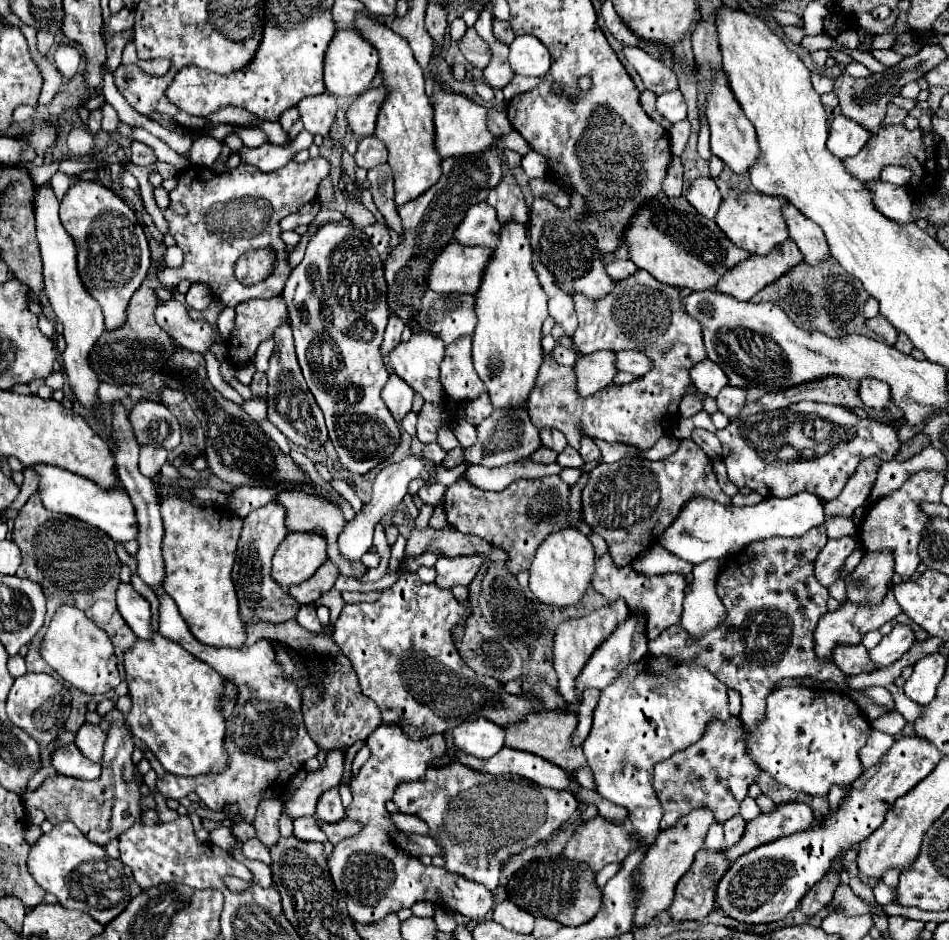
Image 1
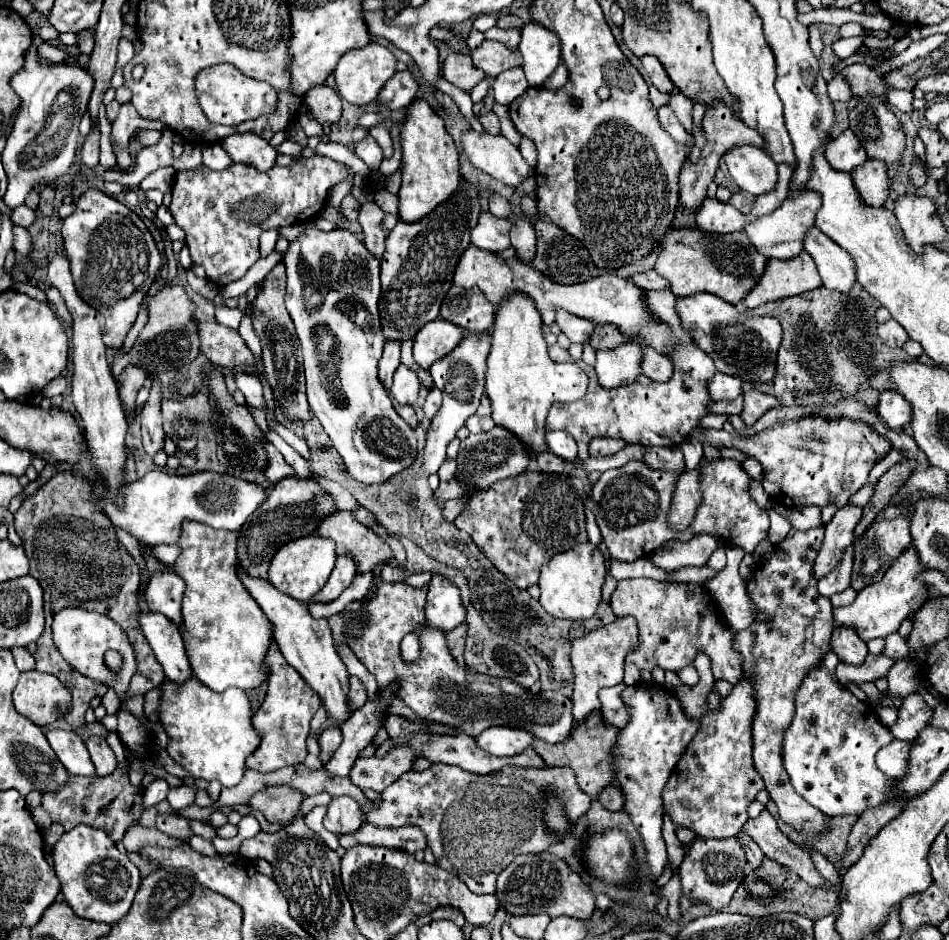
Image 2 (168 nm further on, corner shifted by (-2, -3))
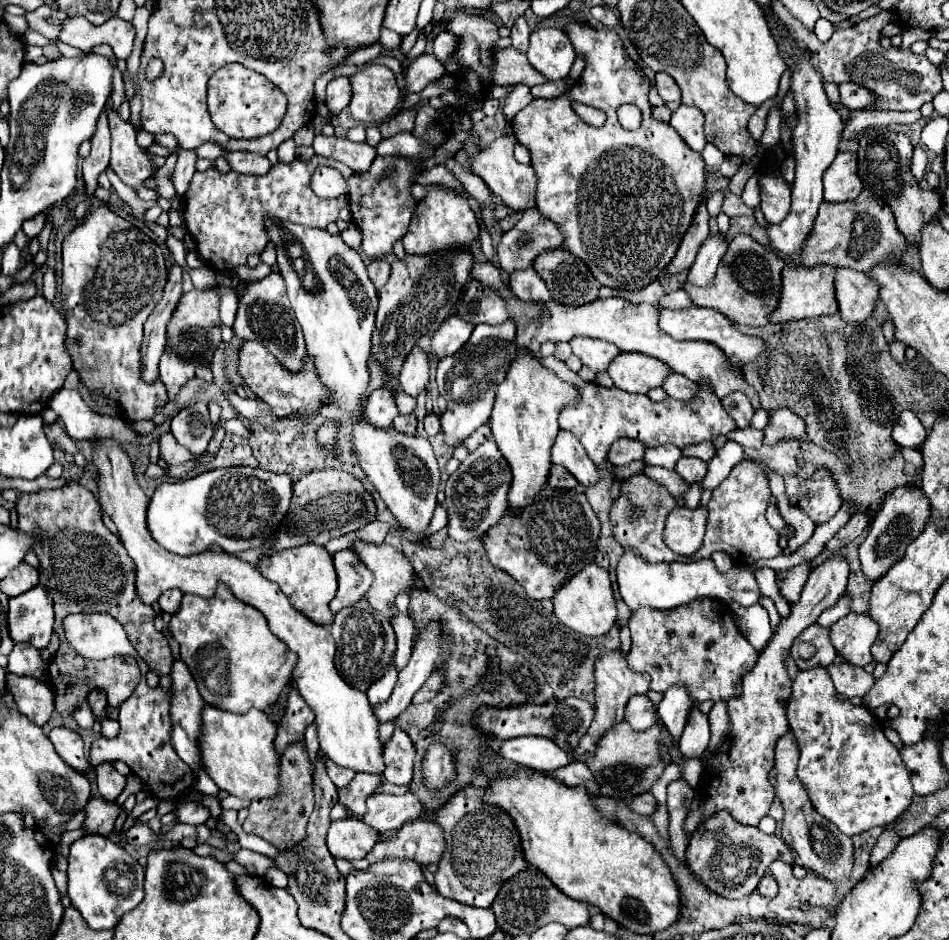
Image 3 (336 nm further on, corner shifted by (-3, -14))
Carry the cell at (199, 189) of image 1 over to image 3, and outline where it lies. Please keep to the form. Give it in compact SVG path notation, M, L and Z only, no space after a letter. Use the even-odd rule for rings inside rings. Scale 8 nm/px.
M318 155L312 159L312 163L302 163L298 159L290 165L278 163L270 169L270 173L260 177L240 175L234 171L222 175L216 169L194 173L184 195L184 221L188 223L188 233L192 235L202 261L218 273L246 265L248 255L262 253L268 243L268 231L264 227L266 219L276 223L292 221L296 225L316 229L326 229L328 223L336 221L340 209L348 207L350 201L346 195L338 199L320 199L312 193L310 175L318 165L334 167L346 175L346 179L354 175L348 165L334 159L320 159Z

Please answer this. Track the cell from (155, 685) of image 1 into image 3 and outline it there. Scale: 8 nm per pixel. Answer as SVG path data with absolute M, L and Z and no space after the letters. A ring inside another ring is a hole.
M202 707L200 725L200 767L220 791L242 799L262 799L274 797L278 791L278 771L280 757L274 751L276 723L272 723L264 711L252 709L244 715L232 711L220 711L218 707Z

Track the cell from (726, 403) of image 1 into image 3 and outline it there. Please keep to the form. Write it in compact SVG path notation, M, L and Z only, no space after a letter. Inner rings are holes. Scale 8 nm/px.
M782 407L782 409L768 411L768 413L770 413L770 421L764 429L764 445L772 445L784 437L806 439L804 421L798 419L798 415L794 415L790 409Z

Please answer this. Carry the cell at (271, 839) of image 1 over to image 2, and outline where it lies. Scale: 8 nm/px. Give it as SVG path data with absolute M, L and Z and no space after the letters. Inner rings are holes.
M267 786L247 802L247 808L261 812L271 824L285 826L295 818L303 800L305 794L291 786Z

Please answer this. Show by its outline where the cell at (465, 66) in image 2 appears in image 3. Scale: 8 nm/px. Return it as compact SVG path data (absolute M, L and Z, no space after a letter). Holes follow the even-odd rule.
M420 55L416 57L408 69L406 69L406 83L404 83L404 95L412 95L412 93L420 93L430 81L436 81L440 77L444 77L444 67L442 63L434 57L434 55Z

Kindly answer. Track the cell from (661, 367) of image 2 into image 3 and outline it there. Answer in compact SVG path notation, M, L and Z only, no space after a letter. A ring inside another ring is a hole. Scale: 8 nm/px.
M670 373L664 383L662 383L662 389L668 393L668 397L674 397L674 399L680 399L680 401L688 401L696 395L698 391L698 385L690 379L686 379L684 375L678 375L678 373Z

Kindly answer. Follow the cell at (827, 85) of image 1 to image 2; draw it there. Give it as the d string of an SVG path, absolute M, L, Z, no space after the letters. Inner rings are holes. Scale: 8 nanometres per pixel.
M817 24L809 26L809 34L811 34L811 40L809 40L809 44L811 44L811 50L813 50L813 54L819 58L821 50L823 50L823 40L821 40L821 30L817 28Z

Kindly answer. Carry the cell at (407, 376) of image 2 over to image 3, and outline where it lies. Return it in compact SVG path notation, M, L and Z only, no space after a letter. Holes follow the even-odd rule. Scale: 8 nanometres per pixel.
M414 347L400 371L400 389L406 395L418 397L428 383L428 353Z

